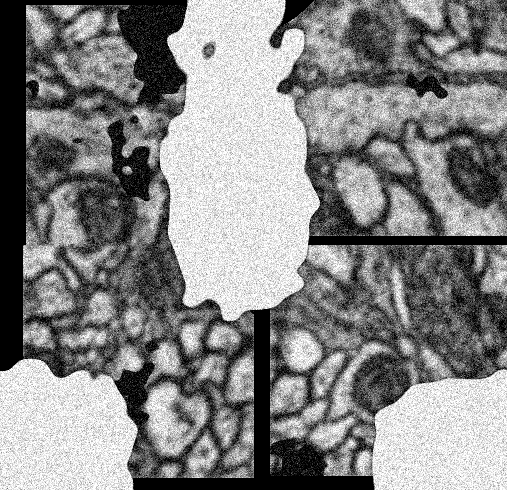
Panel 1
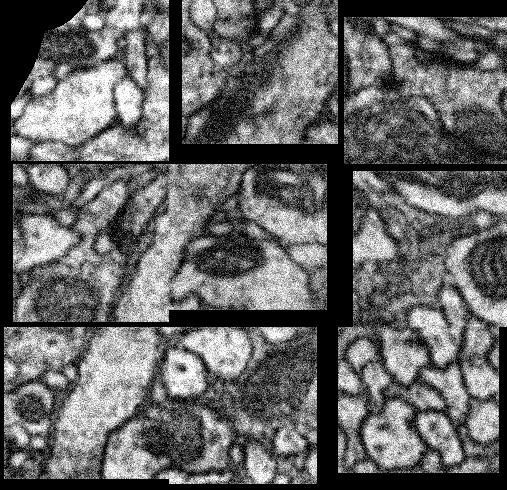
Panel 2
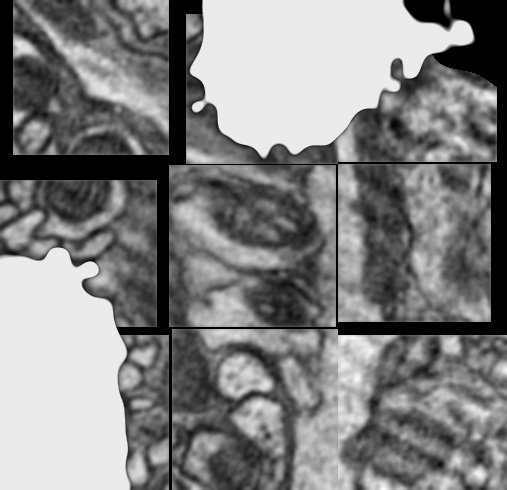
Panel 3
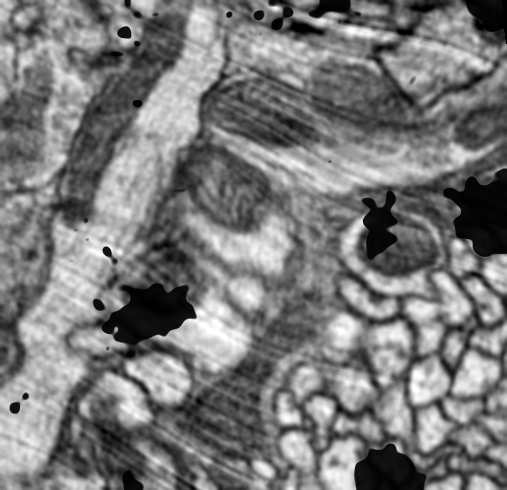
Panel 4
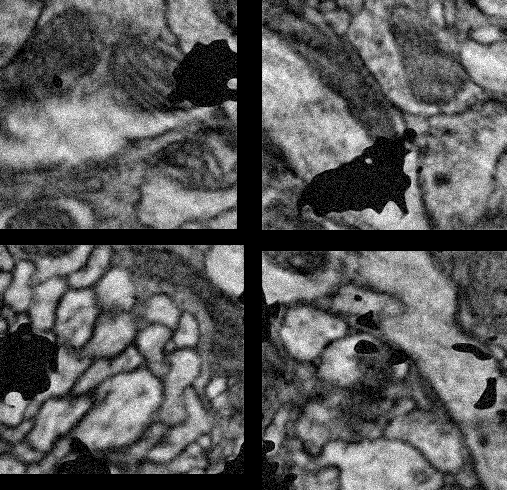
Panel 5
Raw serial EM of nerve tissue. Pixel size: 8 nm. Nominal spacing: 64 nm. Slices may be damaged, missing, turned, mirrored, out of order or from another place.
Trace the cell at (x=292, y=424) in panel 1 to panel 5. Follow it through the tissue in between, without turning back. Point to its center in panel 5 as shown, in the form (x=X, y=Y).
(x=45, y=294)

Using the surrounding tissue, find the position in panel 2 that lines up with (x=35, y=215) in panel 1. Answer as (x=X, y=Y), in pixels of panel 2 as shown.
(x=252, y=238)

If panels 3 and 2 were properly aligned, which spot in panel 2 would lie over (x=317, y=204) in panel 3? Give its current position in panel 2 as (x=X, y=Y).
(x=298, y=137)

